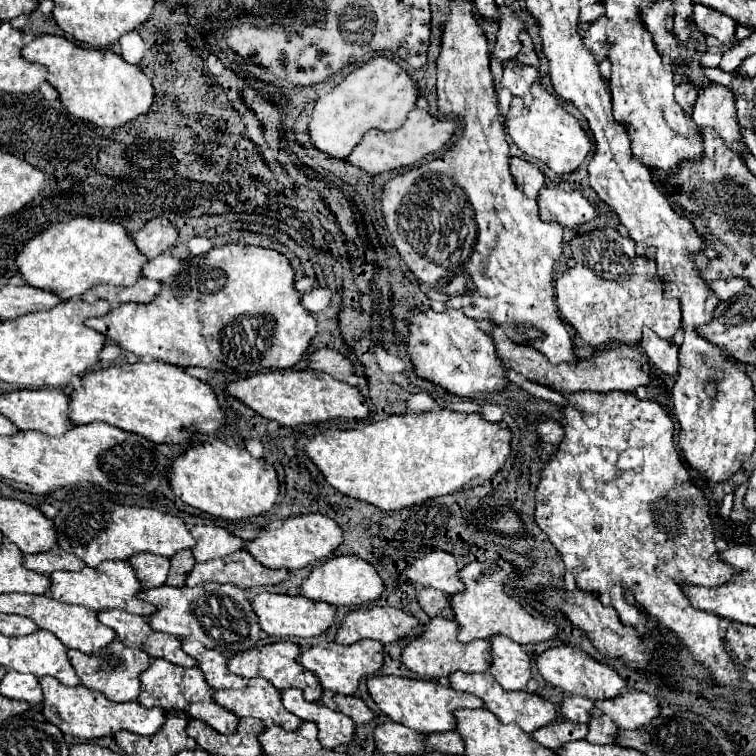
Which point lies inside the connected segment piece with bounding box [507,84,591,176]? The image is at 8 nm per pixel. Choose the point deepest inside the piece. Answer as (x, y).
(545, 130)

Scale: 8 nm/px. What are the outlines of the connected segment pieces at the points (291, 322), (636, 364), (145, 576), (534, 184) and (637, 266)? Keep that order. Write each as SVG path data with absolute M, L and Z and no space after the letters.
M219 246L205 256L195 256L193 260L183 262L179 274L165 282L163 292L153 302L119 304L109 314L89 318L85 324L139 358L149 356L181 368L203 366L245 378L263 370L293 368L301 362L317 334L317 320L303 308L301 296L303 294L295 288L295 268L285 254L259 246Z
M489 322L491 326L491 336L495 340L495 348L497 348L497 356L499 360L515 370L517 374L521 374L523 378L537 382L541 386L553 388L557 392L611 392L611 390L623 390L623 392L633 392L637 386L645 386L649 382L649 362L647 356L639 350L639 348L607 348L599 354L595 354L589 362L579 362L579 364L551 364L549 360L545 360L545 356L541 352L537 352L531 346L525 344L517 344L513 340L509 340L505 336L505 330L493 322Z
M141 552L137 556L133 556L131 560L137 576L141 578L145 588L157 588L163 586L167 582L169 576L169 564L171 560L165 556L157 556L151 552Z
M511 158L511 174L515 178L517 188L527 198L539 198L541 188L545 188L547 184L543 170L525 158Z
M603 228L603 230L593 230L579 234L577 238L571 240L571 252L575 258L575 268L567 270L563 276L557 278L555 282L555 298L559 312L563 318L577 330L577 334L593 348L603 350L605 346L617 344L627 344L627 346L637 346L641 342L643 326L649 326L653 332L657 332L661 338L671 340L677 330L681 328L681 306L679 300L669 298L665 292L665 282L657 276L657 264L653 258L639 256L635 252L635 242L621 236L613 228Z

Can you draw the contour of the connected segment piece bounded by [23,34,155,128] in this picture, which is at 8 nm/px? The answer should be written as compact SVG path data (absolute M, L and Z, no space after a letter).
M39 36L35 40L31 40L25 48L23 48L23 56L25 60L29 62L37 62L37 64L43 64L47 66L49 70L49 76L47 76L47 82L53 84L59 94L61 94L61 102L63 106L77 118L83 118L83 120L89 120L97 126L109 126L109 128L119 128L119 126L125 126L127 122L135 120L137 116L143 116L151 110L153 102L155 102L155 88L149 80L149 76L141 70L141 66L137 64L129 64L125 62L119 54L111 52L111 50L105 50L105 48L83 48L63 36Z

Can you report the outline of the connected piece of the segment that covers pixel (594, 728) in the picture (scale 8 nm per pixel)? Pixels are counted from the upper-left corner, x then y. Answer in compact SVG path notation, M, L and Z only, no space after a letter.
M599 716L589 722L589 736L585 740L591 744L615 744L617 732L619 728L613 720L609 720L609 716Z

